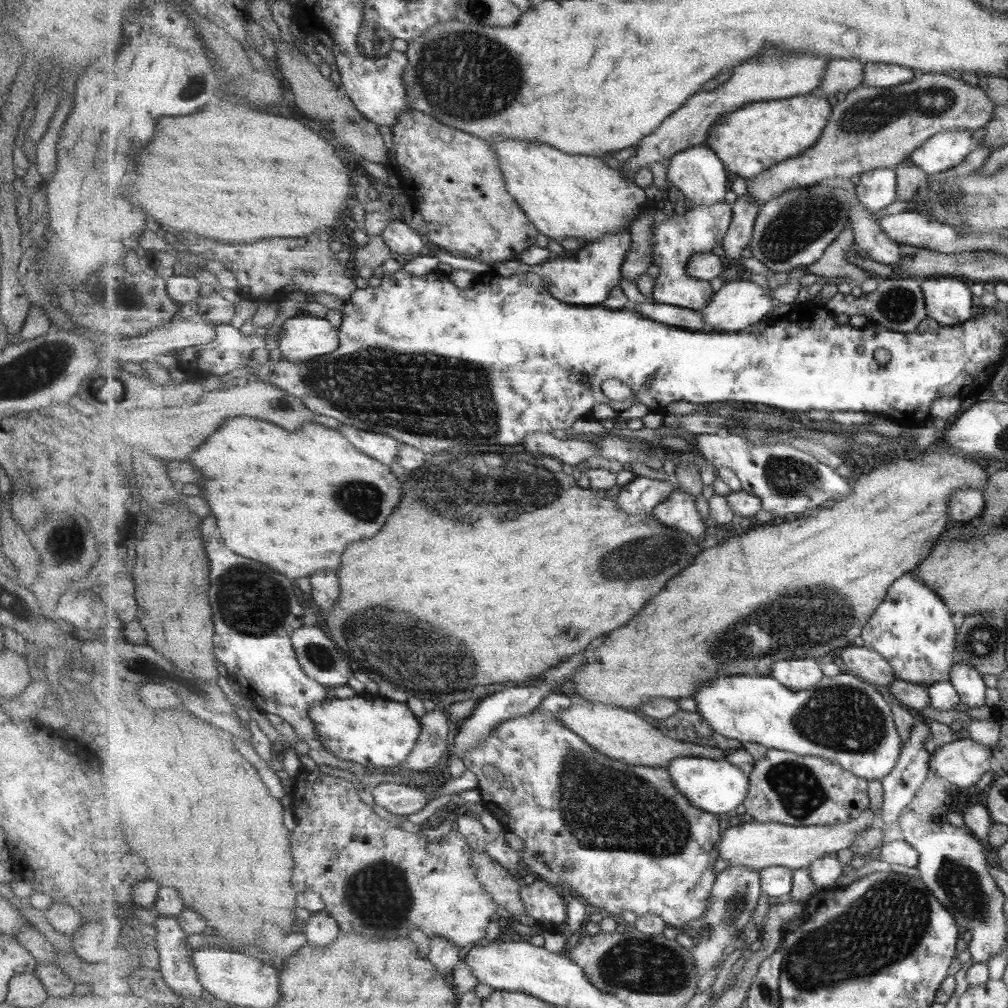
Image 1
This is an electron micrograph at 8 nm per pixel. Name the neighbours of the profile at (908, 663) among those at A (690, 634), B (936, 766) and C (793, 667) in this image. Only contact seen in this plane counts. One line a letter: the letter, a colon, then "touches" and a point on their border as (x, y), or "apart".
A: touches (880, 604)
B: apart
C: apart

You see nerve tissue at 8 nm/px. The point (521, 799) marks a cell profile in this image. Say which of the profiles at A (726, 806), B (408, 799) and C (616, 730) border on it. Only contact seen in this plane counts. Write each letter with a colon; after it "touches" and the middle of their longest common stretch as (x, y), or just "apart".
A: touches (686, 796)
B: apart
C: touches (604, 753)

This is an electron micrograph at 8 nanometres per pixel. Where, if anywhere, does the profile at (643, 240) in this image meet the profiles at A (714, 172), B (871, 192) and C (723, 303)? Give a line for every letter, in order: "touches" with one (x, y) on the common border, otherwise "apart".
A: apart
B: apart
C: apart

